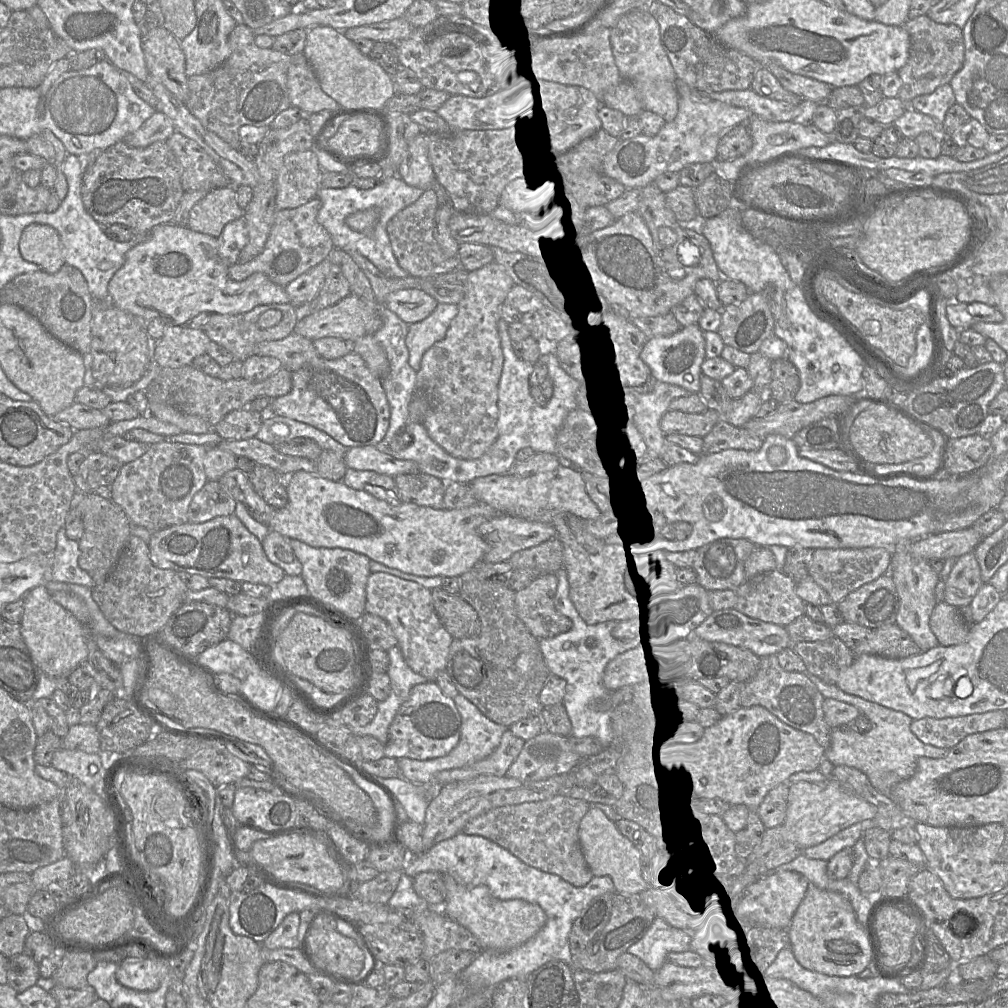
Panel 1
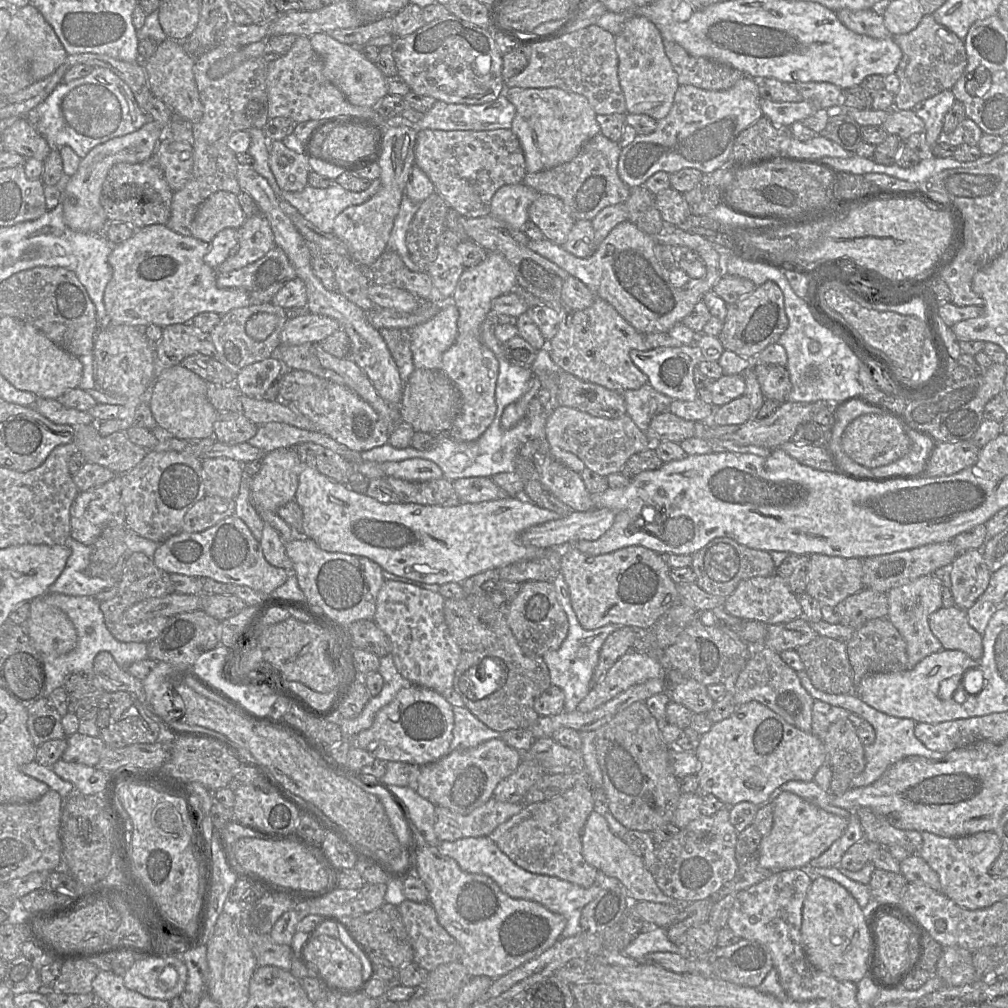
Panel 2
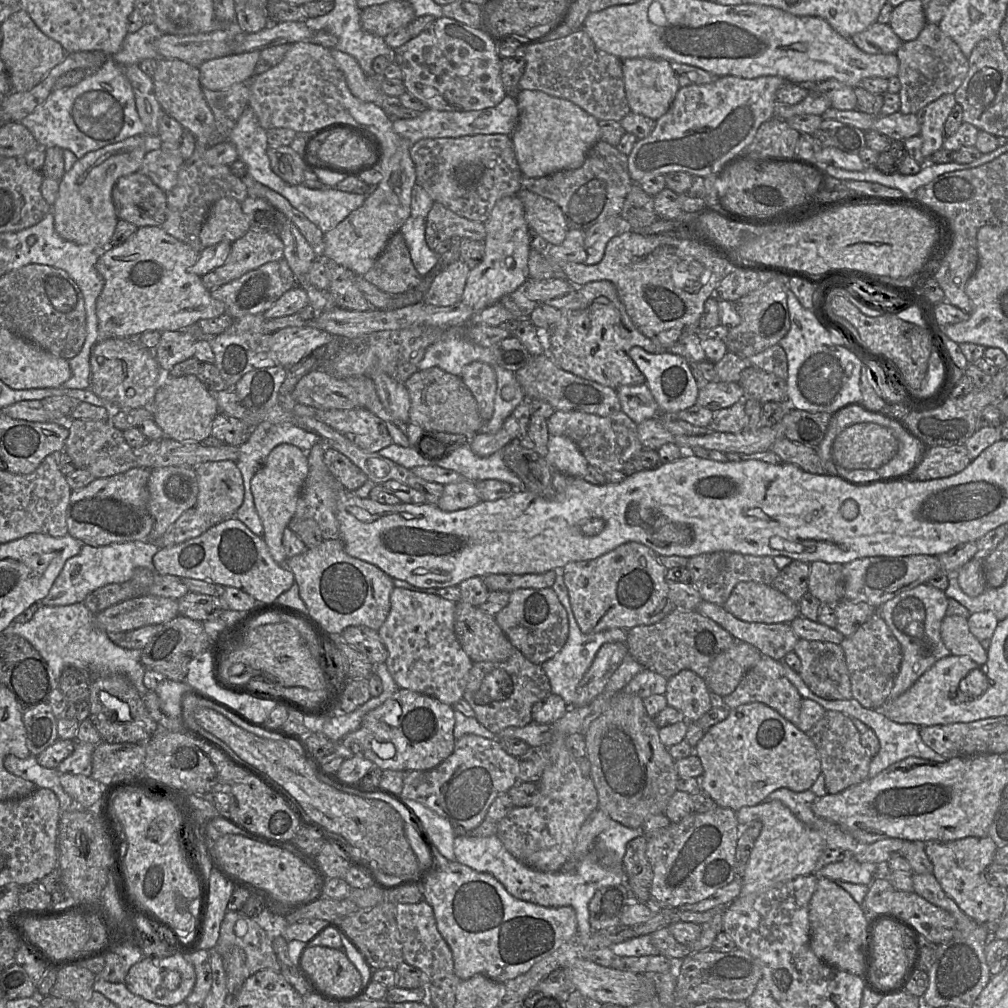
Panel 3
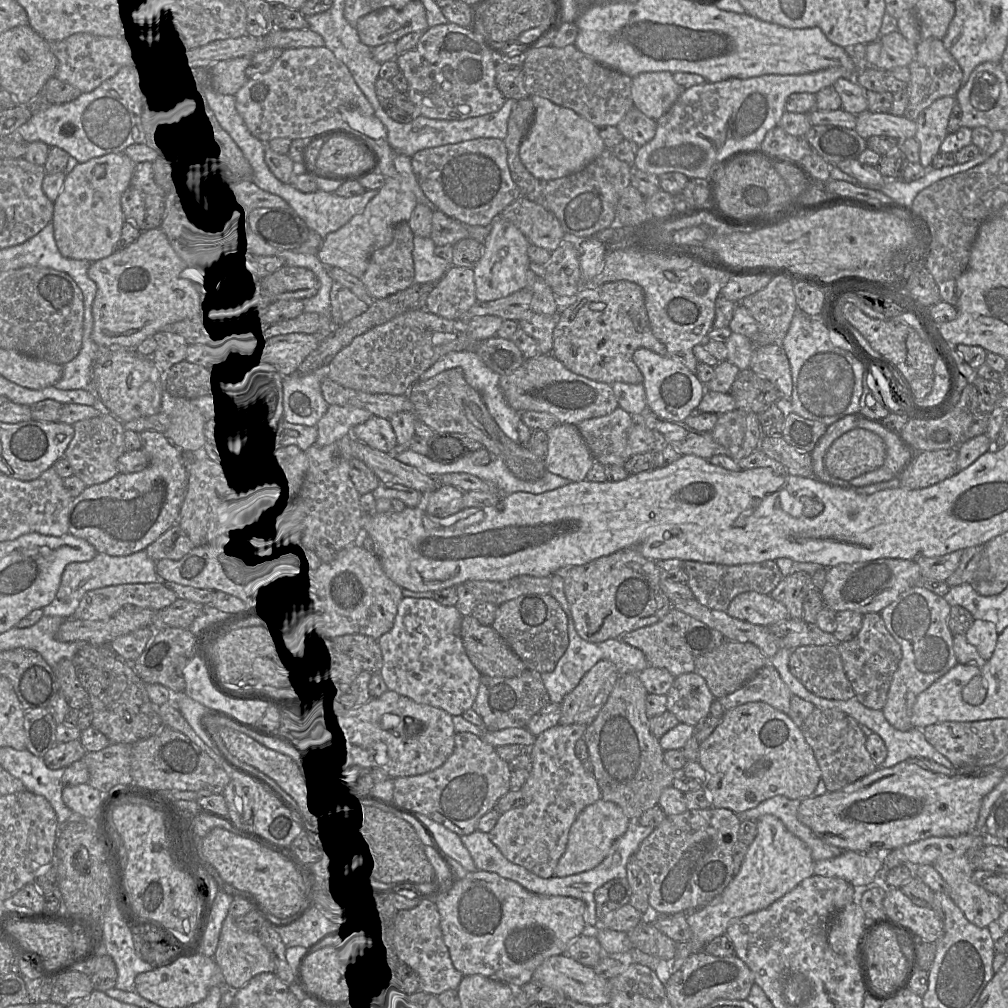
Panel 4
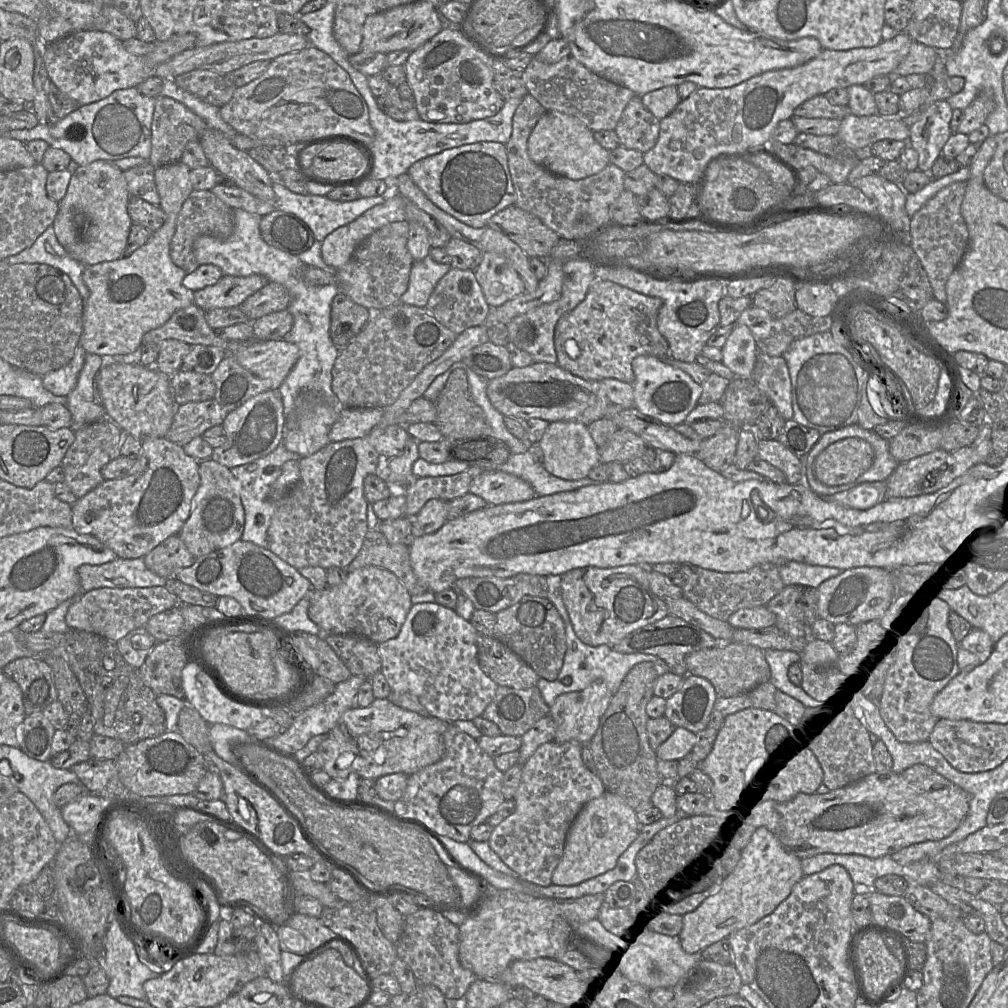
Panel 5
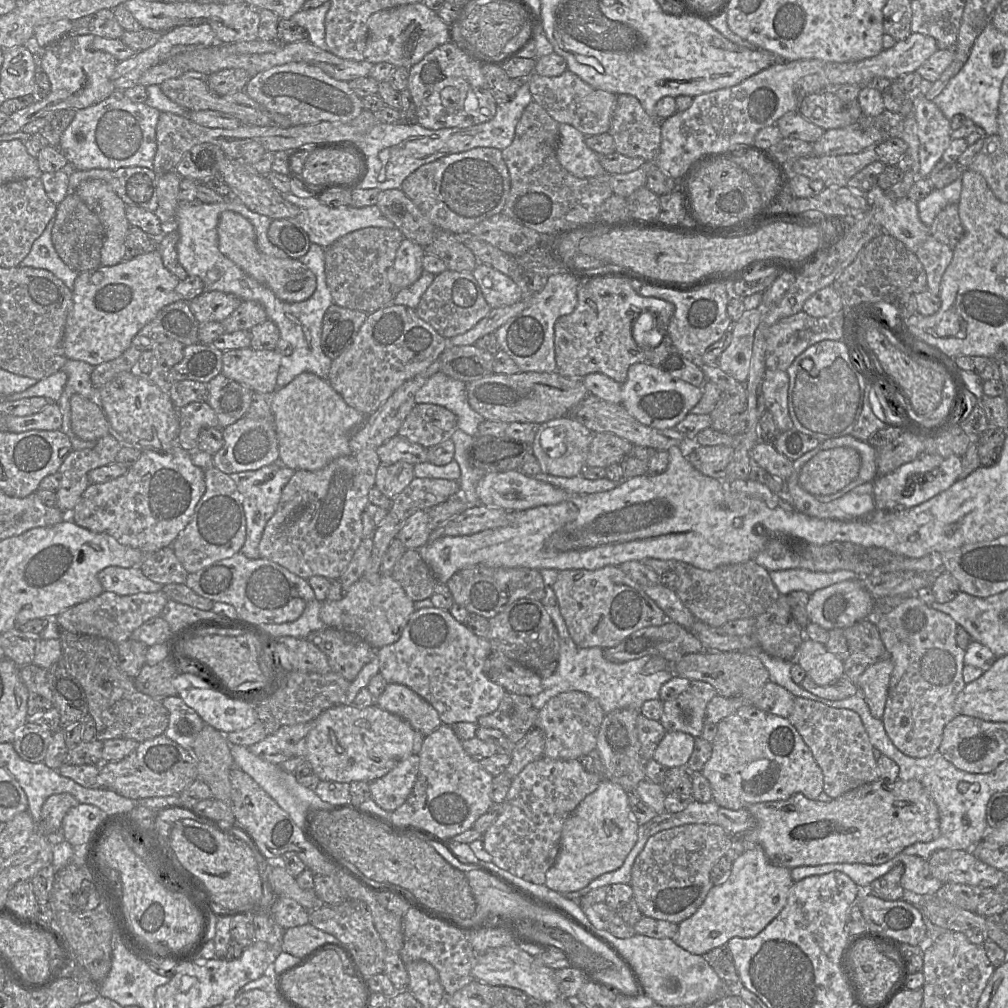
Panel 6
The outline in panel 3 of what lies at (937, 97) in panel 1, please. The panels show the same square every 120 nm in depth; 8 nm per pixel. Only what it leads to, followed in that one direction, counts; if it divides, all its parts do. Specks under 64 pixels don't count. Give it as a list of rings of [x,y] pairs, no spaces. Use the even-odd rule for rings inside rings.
[[[944,94],[915,114],[920,125],[921,152],[925,158],[942,148],[944,124],[955,104],[954,94]]]

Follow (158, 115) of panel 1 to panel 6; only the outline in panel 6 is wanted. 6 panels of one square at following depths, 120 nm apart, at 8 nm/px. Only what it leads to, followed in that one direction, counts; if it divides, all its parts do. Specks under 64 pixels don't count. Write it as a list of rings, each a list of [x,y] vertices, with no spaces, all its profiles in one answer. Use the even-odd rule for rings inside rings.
[[[103,180],[85,181],[75,193],[99,217],[105,228],[101,265],[115,266],[124,262],[125,239],[131,227],[126,217],[126,204]]]

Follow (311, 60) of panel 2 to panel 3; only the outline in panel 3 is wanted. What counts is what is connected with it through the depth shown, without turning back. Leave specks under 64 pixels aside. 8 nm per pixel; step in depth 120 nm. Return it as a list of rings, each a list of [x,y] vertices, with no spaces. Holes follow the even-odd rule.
[[[311,41],[293,43],[282,61],[271,69],[251,78],[248,105],[254,111],[260,126],[267,130],[272,128],[289,128],[297,133],[312,133],[331,124],[340,123],[358,131],[369,134],[380,146],[382,158],[393,155],[400,145],[400,136],[393,129],[393,120],[380,106],[356,98],[349,90],[343,72],[328,48]]]

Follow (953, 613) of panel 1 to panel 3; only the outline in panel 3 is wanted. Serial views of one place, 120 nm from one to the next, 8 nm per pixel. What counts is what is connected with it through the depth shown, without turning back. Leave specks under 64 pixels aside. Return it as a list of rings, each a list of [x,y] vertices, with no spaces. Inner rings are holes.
[[[946,615],[941,623],[940,634],[952,655],[968,656],[979,666],[987,662],[988,651],[970,632],[968,619],[958,615]]]

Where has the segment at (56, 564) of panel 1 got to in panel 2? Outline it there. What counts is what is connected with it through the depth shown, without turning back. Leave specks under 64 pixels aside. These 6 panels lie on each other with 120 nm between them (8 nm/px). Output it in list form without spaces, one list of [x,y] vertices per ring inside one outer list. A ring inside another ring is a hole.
[[[70,536],[64,545],[71,550],[71,554],[60,576],[49,587],[49,592],[71,596],[95,596],[106,589],[105,580],[84,574],[90,560],[91,546],[84,545]]]

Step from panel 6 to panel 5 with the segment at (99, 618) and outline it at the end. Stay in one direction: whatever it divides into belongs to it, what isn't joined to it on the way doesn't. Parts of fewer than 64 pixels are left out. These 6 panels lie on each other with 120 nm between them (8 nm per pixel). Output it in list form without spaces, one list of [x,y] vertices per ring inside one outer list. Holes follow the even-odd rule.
[[[165,586],[107,588],[101,587],[83,592],[69,607],[65,621],[70,629],[95,633],[118,641],[129,632],[145,627],[148,620],[155,614],[181,604],[179,598],[169,592]]]

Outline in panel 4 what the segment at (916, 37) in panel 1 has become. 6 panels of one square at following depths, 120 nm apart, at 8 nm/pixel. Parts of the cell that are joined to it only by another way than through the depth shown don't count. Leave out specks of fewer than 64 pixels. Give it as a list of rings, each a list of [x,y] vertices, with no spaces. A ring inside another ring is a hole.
[[[935,38],[921,39],[916,44],[916,49],[916,56],[908,66],[910,80],[906,83],[906,89],[909,100],[904,112],[904,116],[913,121],[916,121],[919,114],[935,100],[945,96],[955,97],[961,88],[963,77],[962,69],[944,47],[942,40]]]

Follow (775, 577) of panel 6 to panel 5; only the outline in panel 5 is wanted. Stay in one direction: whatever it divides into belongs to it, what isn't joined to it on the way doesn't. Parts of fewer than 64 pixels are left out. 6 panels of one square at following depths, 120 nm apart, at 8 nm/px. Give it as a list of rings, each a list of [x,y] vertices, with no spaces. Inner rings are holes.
[[[795,561],[780,563],[779,575],[784,586],[803,586],[817,589],[819,585],[842,571],[837,568],[808,565]]]

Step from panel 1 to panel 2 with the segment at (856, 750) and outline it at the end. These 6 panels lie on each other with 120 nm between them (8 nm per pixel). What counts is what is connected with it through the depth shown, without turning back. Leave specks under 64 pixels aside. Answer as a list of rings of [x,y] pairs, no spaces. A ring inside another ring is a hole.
[[[805,671],[796,672],[802,686],[815,699],[832,706],[842,707],[852,714],[856,714],[870,723],[875,730],[875,741],[873,744],[864,746],[864,755],[866,760],[865,769],[854,777],[851,781],[851,788],[865,787],[877,781],[889,766],[908,756],[922,756],[928,759],[942,759],[943,752],[932,751],[916,738],[914,727],[916,722],[909,718],[898,718],[890,716],[876,710],[867,703],[859,699],[854,693],[849,694],[827,694],[816,689],[811,683]]]

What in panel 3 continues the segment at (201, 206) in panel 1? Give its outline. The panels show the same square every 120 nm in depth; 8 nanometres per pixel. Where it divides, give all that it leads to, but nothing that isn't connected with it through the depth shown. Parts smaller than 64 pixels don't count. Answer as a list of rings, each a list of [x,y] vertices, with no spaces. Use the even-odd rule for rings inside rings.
[[[223,197],[211,206],[200,231],[200,240],[204,248],[223,241],[233,243],[249,230],[242,203],[232,197]]]

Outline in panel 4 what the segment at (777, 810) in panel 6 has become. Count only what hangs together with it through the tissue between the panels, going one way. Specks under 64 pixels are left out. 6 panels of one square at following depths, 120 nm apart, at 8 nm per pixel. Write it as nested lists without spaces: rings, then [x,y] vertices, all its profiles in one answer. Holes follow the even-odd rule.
[[[909,758],[890,768],[877,768],[873,773],[855,781],[839,791],[827,792],[821,796],[809,797],[801,800],[798,808],[798,820],[808,827],[812,833],[826,844],[836,846],[843,851],[855,851],[860,853],[884,854],[902,846],[924,840],[930,837],[951,837],[976,832],[983,798],[1004,778],[1006,770],[995,765],[986,767],[956,767],[946,768],[927,758]]]

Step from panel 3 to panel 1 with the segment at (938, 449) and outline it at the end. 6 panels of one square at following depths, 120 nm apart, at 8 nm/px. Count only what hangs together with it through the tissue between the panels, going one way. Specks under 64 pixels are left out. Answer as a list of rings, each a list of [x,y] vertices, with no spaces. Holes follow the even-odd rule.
[[[978,433],[950,439],[945,448],[942,468],[952,476],[973,472],[993,457],[990,440],[981,437]]]

